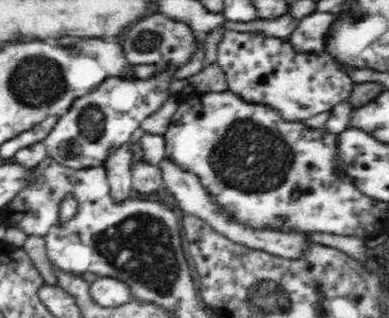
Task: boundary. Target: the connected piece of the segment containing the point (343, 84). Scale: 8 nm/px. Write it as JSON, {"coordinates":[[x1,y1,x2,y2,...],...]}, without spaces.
{"coordinates":[[226,31,223,35,223,39,218,44,217,48,217,61,216,63,221,67,224,72,228,89,231,90,237,97,241,98,242,101,249,103,260,103,263,106,269,106,270,109,276,111,280,117,287,122,301,122,305,119,309,119,318,113,331,110,333,106,339,102,346,101,351,95,351,91,354,89,354,83,351,81,347,72,342,70,343,66,350,66,342,63,337,56,333,56,327,49,322,52,301,52,297,50,288,39,277,39,277,37,266,37,258,33,237,33,237,31]]}

